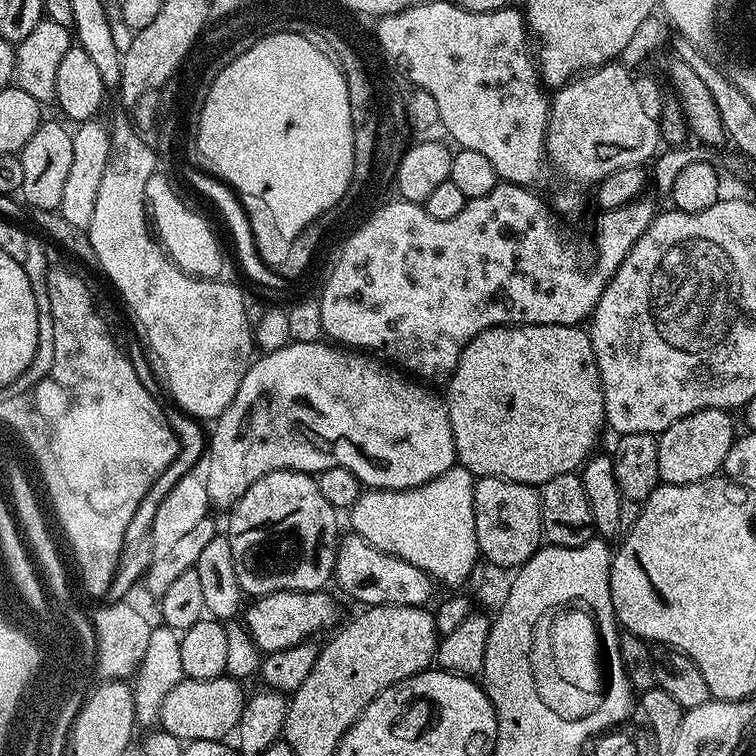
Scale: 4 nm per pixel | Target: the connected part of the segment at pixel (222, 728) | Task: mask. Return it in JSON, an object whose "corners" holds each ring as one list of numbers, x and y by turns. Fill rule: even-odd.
{"corners":[[227,675,210,680,182,678,166,694,166,698,159,701,158,722,161,729,180,740,227,739,236,729,246,699,246,692,243,692,239,684,241,683,235,677]]}

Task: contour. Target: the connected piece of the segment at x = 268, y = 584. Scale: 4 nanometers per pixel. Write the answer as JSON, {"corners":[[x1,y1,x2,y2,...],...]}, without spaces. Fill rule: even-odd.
{"corners":[[285,468,280,472,271,472,262,478,258,478,258,482,254,482,246,490,246,494,242,494,242,498,237,504,233,504,230,509,232,517,228,520,228,529,226,535,230,542,230,550,234,553,234,571,238,574,238,582,240,588,249,597,255,598,265,596,266,594,274,594,275,592,318,592,329,587,330,581,333,579,336,570,336,549,338,541,341,539,340,524,336,521,338,509,330,506,330,502,326,502,322,490,318,490,318,482,316,476,307,472,291,472]]}

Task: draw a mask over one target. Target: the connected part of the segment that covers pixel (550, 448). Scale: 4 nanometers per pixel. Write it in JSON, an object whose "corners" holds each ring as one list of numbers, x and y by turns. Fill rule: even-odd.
{"corners":[[507,324,505,328,491,328,478,334,462,350,462,358,458,366,446,381,448,396,448,417,450,430,454,434,454,446,459,467,471,472,473,477,497,476,510,482,543,486,550,482,550,478,558,478,558,474,576,472,584,461,593,455,592,447,600,436,600,431,605,431,604,395,602,394,602,378,598,374,598,358,594,354,592,339,583,327,570,324]]}

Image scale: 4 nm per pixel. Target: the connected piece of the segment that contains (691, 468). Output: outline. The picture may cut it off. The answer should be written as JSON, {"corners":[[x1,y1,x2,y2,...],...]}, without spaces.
{"corners":[[723,408,698,410,670,426,658,436,658,474,666,484,689,484,709,480,723,469,726,454,737,439,738,431]]}

